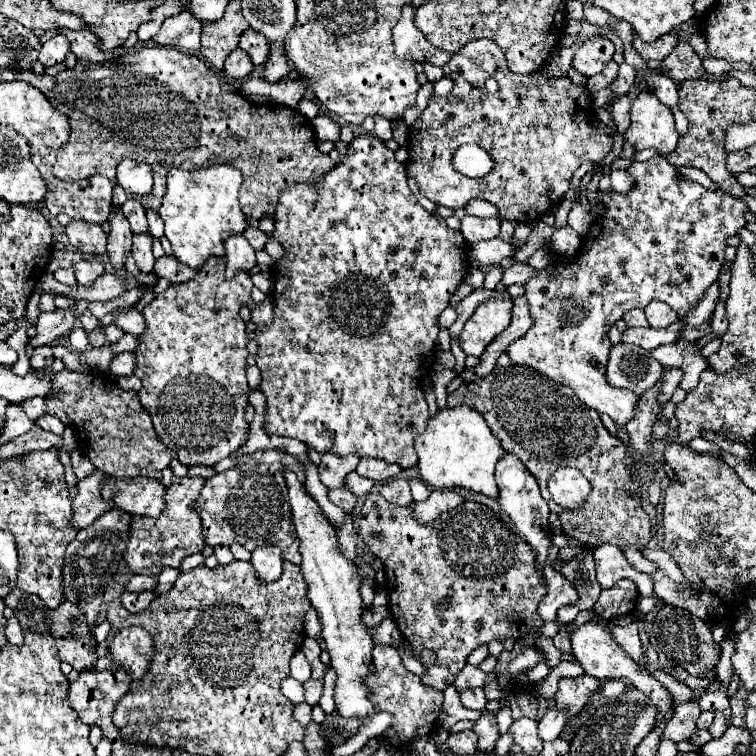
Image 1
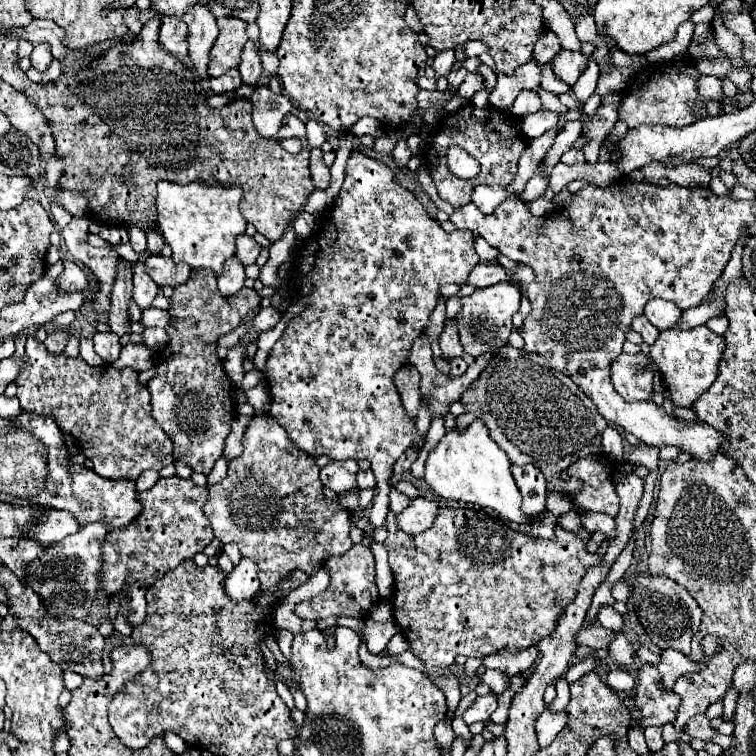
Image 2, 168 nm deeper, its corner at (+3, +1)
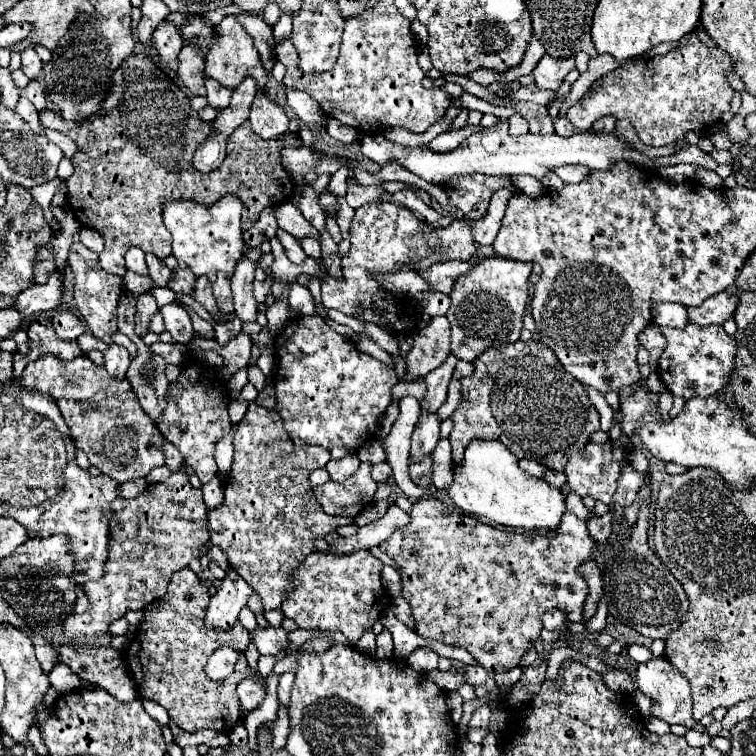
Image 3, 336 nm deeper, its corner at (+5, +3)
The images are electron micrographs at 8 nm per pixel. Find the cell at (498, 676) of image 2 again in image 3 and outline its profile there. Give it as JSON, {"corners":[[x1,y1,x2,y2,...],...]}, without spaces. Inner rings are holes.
{"corners":[[435,669,428,673,428,677,446,691,458,690,461,687,461,683,465,681,465,677,463,677,461,671,452,674,449,671,439,671]]}

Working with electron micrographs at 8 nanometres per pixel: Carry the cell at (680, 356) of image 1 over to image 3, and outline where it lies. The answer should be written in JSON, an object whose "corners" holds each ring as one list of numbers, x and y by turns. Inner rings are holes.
{"corners":[[689,323,685,329,673,329,673,327,661,327,667,347,663,351,661,363,659,363,659,377,665,383,667,391,685,399,691,399,695,395,709,397,717,391,721,391,731,375,735,365,735,351,737,343,735,337,727,335,721,325,695,325]]}

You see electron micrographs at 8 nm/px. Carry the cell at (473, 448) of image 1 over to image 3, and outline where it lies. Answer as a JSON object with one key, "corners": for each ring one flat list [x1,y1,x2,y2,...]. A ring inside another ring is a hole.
{"corners":[[473,441,467,451,463,465,455,465,455,481,447,489,451,501,469,515,491,519,493,525,503,525,523,531,555,531,561,525,565,509,565,497,561,489,547,485,519,469,517,457,499,445,499,441]]}

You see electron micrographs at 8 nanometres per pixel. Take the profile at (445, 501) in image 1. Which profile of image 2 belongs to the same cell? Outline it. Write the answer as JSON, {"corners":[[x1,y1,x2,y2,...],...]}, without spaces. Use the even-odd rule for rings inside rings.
{"corners":[[417,497,417,499,411,501,409,507,405,507,397,515,397,521,399,521,399,527,405,533,417,535,417,533,423,533,425,529,429,529,433,525,433,521,437,517,437,511,439,511,437,501,427,499,427,497]]}

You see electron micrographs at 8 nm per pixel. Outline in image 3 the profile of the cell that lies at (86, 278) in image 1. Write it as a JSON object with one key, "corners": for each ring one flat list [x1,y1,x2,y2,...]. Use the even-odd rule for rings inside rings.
{"corners":[[55,271,47,285,33,285,15,297,13,307,23,319,35,317,39,311,51,311,61,303,63,297,63,277]]}

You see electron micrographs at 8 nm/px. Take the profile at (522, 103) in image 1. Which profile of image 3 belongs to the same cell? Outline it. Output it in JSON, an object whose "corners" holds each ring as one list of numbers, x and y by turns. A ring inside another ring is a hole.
{"corners":[[465,175,465,177,453,177,447,181,445,189,451,199,451,203,465,213,465,219,477,221,481,213,487,211,487,201,491,195,511,183,511,177,483,177,483,175]]}

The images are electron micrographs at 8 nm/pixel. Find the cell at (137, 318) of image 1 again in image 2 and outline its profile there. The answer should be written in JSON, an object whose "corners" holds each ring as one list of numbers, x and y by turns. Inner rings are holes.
{"corners":[[145,309,141,315,141,325,143,327,165,327,169,325,169,315,163,309]]}

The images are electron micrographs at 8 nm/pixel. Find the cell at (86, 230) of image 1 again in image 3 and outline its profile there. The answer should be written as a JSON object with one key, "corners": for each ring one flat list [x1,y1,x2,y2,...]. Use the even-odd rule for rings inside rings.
{"corners":[[73,243,69,251,69,267,73,271,73,285,75,285,75,303,87,325,91,327,93,335,103,339,105,343,113,343,111,335,117,333,117,305,125,291,123,279,117,275,109,275,99,267,97,253,89,251,83,243]]}

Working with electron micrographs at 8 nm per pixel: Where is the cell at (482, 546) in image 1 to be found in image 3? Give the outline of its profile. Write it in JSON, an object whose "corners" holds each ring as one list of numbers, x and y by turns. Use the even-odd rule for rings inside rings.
{"corners":[[433,497,419,499,413,505,409,525,379,545,383,553,393,557,401,571,403,597,411,605,417,633,421,637,469,651,473,659,493,675,519,665,519,659,531,647,531,641,541,633,541,615,547,609,561,609,571,621,583,623,581,613,583,597,587,597,587,585,583,585,583,577,577,575,577,567,579,563,591,559,593,547,595,543,585,521,573,513,565,513,563,525,557,533,525,535,485,525,463,513,459,507]]}

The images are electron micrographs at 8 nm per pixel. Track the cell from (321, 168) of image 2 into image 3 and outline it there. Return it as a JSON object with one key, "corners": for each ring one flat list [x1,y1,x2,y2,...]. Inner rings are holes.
{"corners":[[323,193,321,197,319,197,319,203,321,203,321,207,325,209,325,211,329,211,331,213,331,217,337,217,337,211,339,211,339,203,337,203,337,199,331,195,331,193]]}

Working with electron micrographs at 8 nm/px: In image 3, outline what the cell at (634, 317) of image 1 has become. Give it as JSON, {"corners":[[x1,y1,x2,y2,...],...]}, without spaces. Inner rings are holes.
{"corners":[[651,323,641,335,639,335,639,341,641,341,641,345,649,351,649,355,651,355,651,369,655,371,657,367,659,367,659,357,661,357,661,353,663,353,663,349,665,349,665,337,661,335,661,329,659,329,659,325,655,325,655,323]]}

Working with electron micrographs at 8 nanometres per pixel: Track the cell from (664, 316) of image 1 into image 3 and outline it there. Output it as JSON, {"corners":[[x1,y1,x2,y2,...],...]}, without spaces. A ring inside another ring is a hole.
{"corners":[[657,303,653,309,653,321,657,325,669,325,669,327,685,327,689,323,687,319,687,307,679,303]]}

